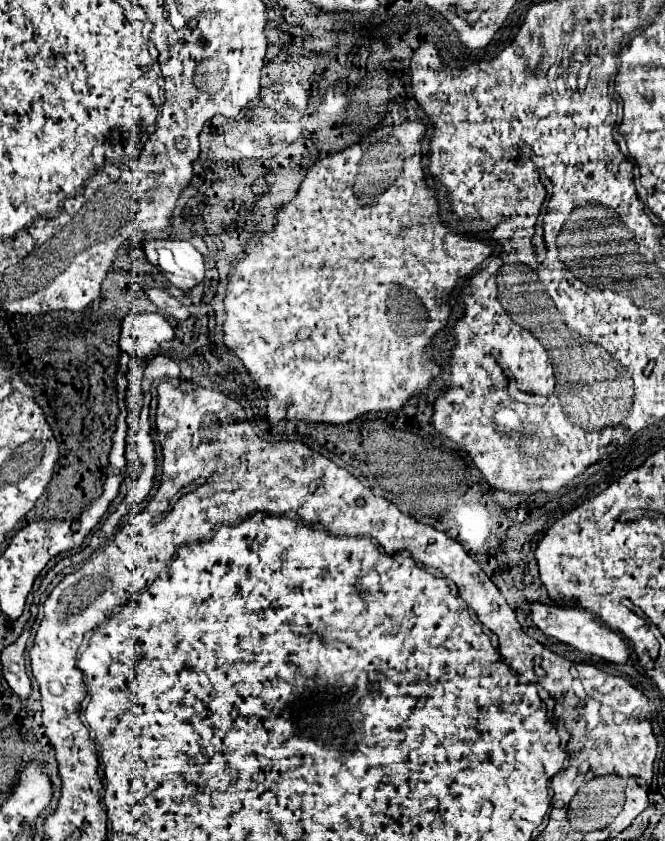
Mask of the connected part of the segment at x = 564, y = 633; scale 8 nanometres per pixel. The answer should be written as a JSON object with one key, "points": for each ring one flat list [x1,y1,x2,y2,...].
{"points":[[532,604,532,620,534,624,548,636,564,642,564,644,570,644,586,654,594,654,594,656,600,656,604,660,610,660,610,662,616,662,616,664,622,664,630,658,630,648,628,648,628,642,622,640,614,630,610,630,608,626,602,626,594,614,586,612,586,610,578,610,578,608,562,608,562,606,552,606,552,604]]}

